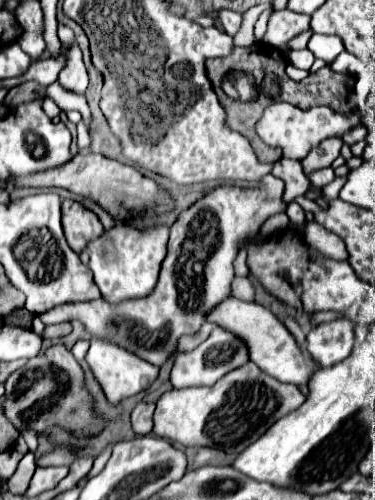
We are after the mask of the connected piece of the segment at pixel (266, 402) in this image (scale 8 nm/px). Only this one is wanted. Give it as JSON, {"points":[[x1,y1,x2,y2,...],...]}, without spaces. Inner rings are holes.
{"points":[[253,362,243,364,243,368,235,368,227,372,227,376,219,378,213,388,181,388,169,390,157,400,157,408,153,412,153,434,167,438,171,442,179,442,181,446,215,446,229,454,239,454,247,446,251,446,259,436,263,436,271,424,279,418,287,416,289,412,297,410,305,402,305,396,299,392,295,384,279,382,267,372,263,372]]}

